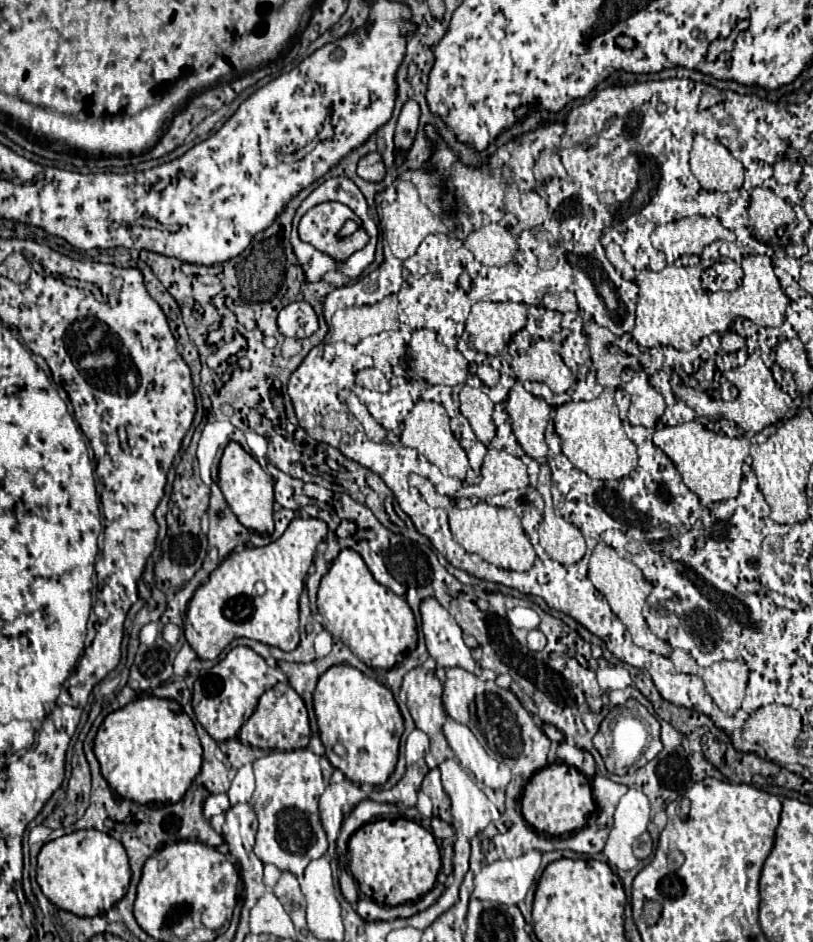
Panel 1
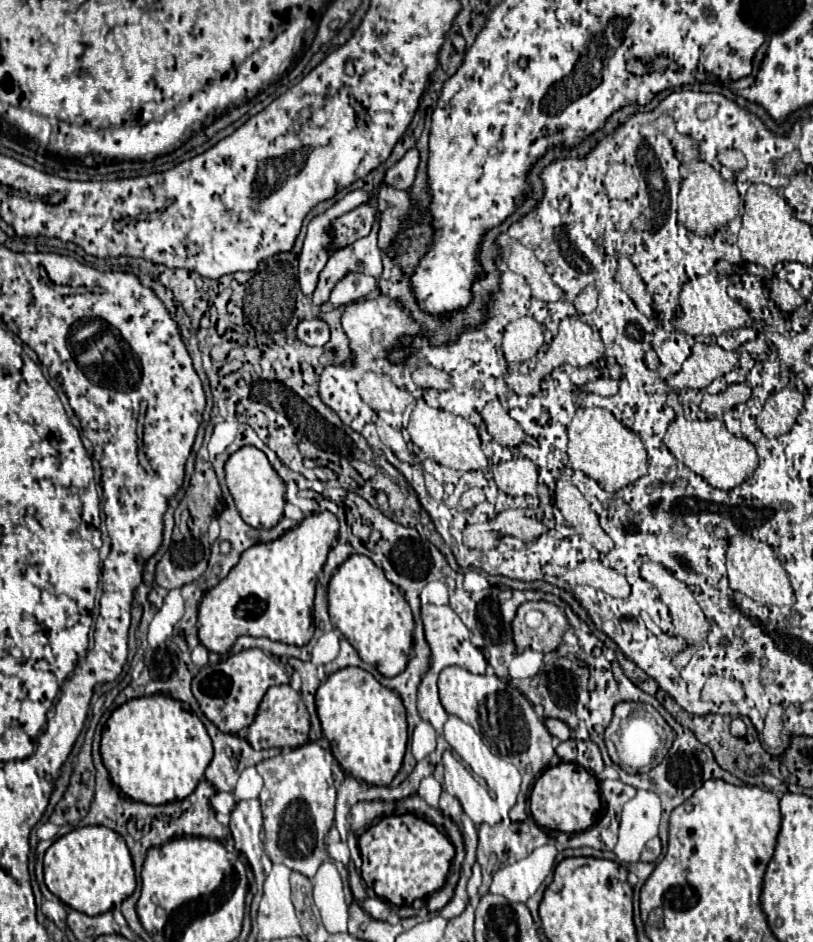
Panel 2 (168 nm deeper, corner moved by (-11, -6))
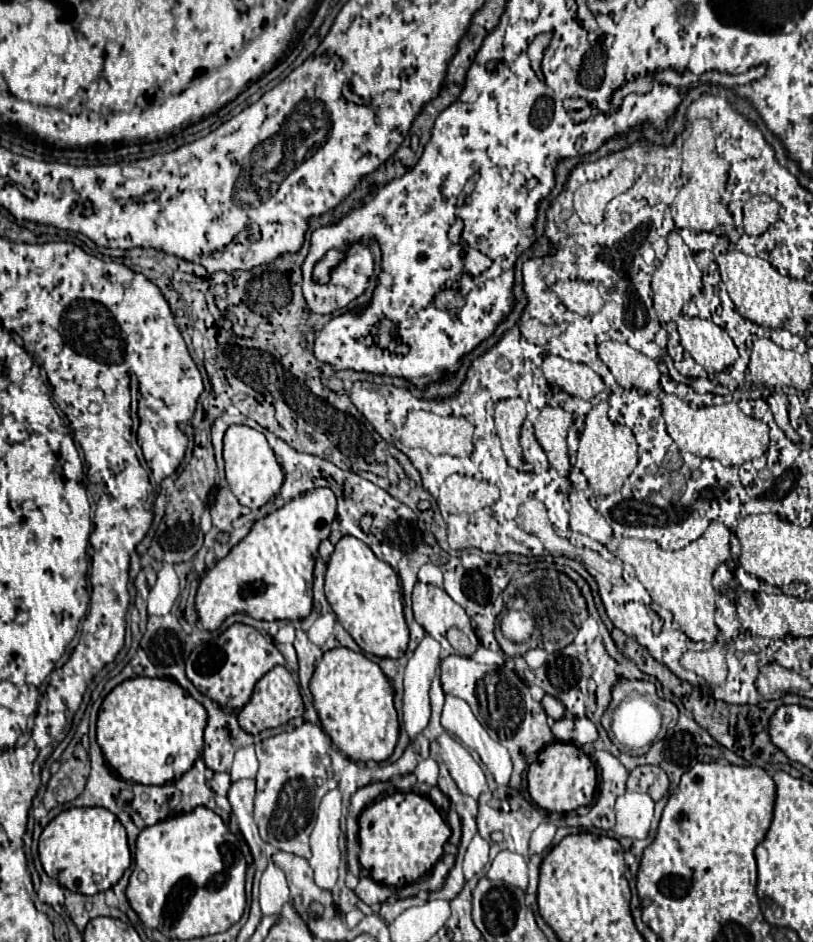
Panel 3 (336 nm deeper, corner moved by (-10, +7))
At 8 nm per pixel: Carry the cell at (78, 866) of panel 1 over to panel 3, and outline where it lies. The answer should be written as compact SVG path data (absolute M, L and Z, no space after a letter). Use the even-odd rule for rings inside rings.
M73 807L47 823L39 839L39 859L49 877L83 895L95 895L113 887L131 865L125 827L103 807ZM93 875L101 875L99 881Z

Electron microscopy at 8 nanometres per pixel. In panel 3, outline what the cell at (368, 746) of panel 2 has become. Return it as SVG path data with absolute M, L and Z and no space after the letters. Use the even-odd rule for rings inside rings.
M347 647L325 651L311 679L315 711L323 731L353 761L385 761L399 737L399 719L393 705L393 687L381 667Z

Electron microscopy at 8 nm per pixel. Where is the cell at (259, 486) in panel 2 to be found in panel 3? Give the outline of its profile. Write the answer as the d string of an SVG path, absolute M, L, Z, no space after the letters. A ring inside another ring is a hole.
M231 425L223 437L223 459L227 483L241 505L249 509L259 509L279 493L283 485L283 469L279 467L275 453L263 433L247 425Z

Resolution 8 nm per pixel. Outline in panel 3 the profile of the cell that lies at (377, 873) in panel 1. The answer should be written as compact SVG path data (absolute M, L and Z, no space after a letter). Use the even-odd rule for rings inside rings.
M397 791L393 795L387 795L375 803L371 803L359 817L359 843L361 843L361 853L359 853L359 861L361 867L369 871L369 875L383 883L383 885L391 885L391 887L405 887L413 881L417 881L423 873L427 873L437 859L443 855L443 845L447 843L447 839L451 837L451 829L447 827L447 823L441 819L439 811L435 809L435 805L431 803L429 797L421 795L421 793L403 793Z

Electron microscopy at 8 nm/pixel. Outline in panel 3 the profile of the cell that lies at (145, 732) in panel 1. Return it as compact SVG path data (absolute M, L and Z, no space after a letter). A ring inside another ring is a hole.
M133 677L119 683L101 703L97 743L123 779L143 785L165 785L189 771L203 749L205 707L173 679Z

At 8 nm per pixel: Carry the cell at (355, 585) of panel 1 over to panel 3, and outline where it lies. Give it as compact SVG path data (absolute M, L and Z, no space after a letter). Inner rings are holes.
M345 535L335 545L327 565L325 595L337 615L337 621L365 653L391 659L397 659L405 653L409 643L409 629L403 617L399 577L393 567L377 559L371 547L367 547L363 541Z

